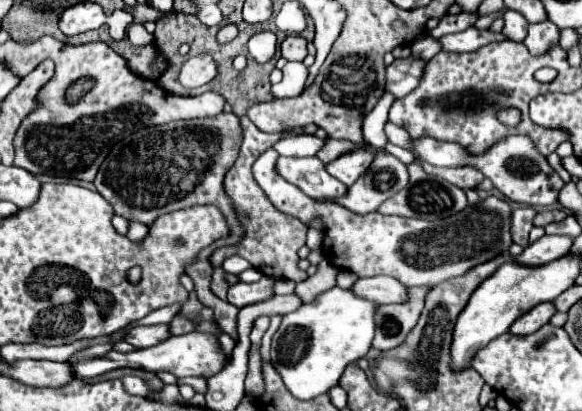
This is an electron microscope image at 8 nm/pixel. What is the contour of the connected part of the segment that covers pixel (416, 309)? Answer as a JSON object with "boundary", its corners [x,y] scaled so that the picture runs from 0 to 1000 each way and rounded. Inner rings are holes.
{"boundary":[[[703,698],[696,737],[648,742],[644,757],[644,825],[641,844],[651,854],[675,849],[692,835],[699,810],[716,786],[727,727],[741,698]]]}

